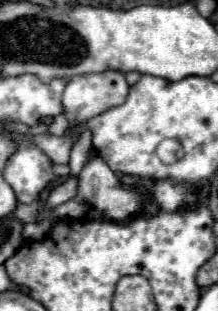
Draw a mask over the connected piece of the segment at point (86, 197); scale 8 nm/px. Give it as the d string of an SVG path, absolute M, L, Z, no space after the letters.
M93 157L79 173L79 191L77 191L75 199L89 203L91 207L99 209L107 219L113 219L113 221L129 219L143 205L143 197L137 191L121 191L119 179L115 177L115 173L109 169L109 165L101 157Z

